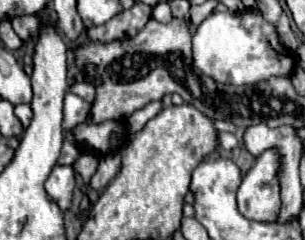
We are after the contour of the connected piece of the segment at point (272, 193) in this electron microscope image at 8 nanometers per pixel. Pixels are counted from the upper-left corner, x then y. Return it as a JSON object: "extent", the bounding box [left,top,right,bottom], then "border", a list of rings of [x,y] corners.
{"extent":[238,149,280,223],"border":[[[266,149],[256,157],[250,171],[238,187],[238,209],[244,217],[262,223],[274,223],[280,213],[280,183],[278,183],[280,151]]]}

